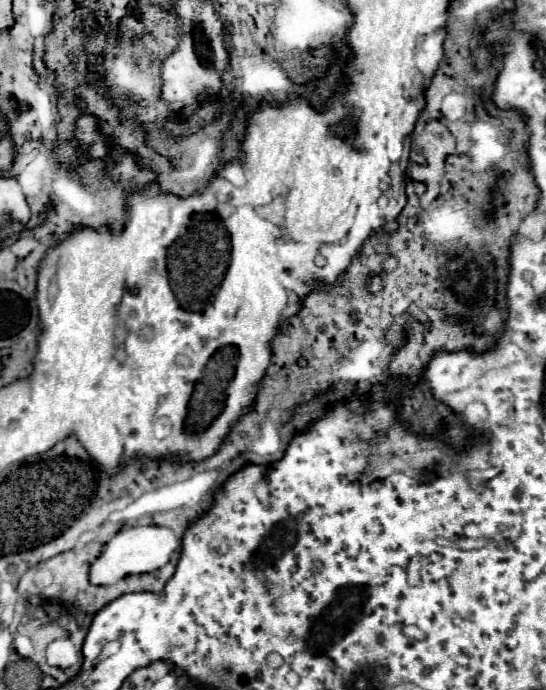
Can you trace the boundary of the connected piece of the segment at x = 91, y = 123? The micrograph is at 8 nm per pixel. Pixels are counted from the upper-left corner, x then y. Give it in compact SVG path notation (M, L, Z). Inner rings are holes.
M83 114L77 122L77 134L75 134L77 142L79 142L79 150L89 152L93 158L105 158L109 154L109 146L105 142L105 138L99 136L97 130L97 118Z

